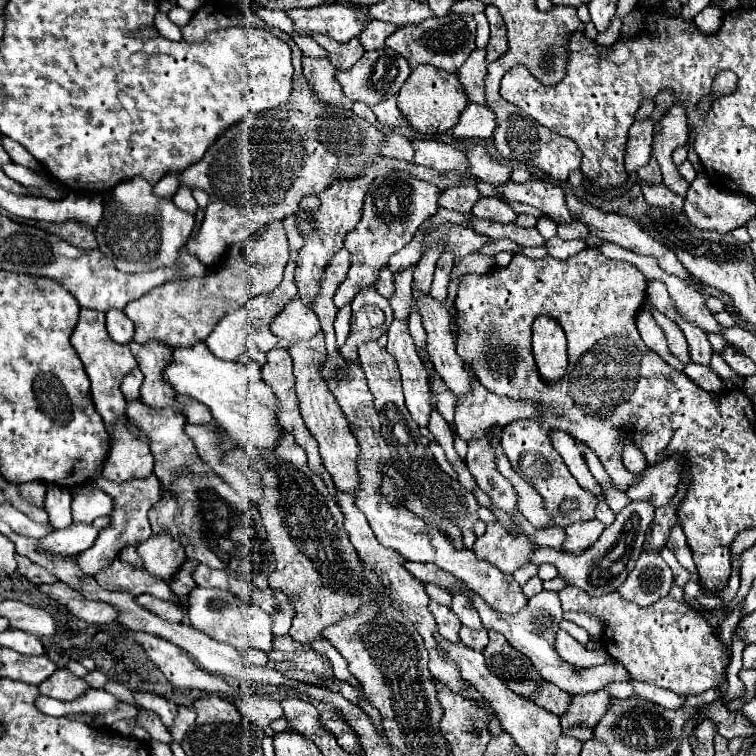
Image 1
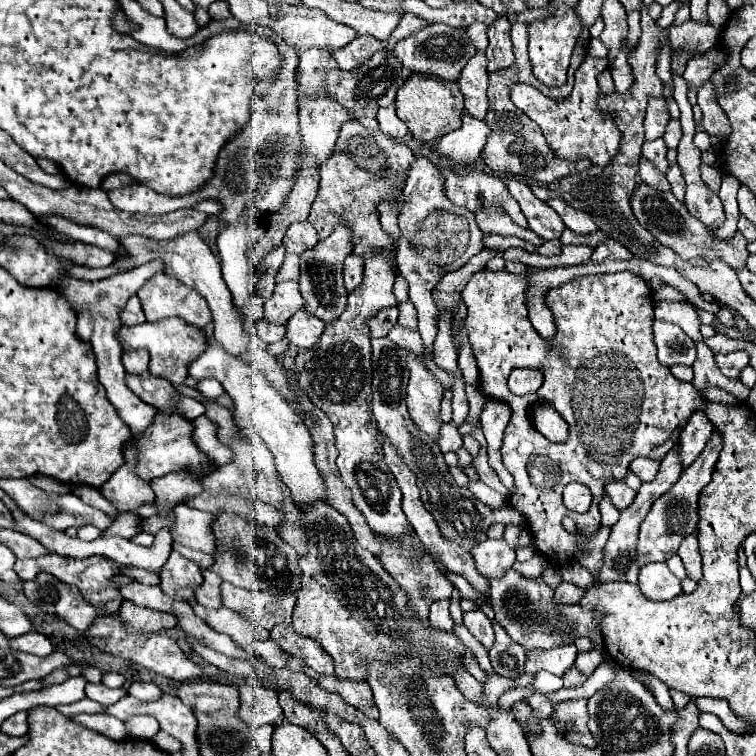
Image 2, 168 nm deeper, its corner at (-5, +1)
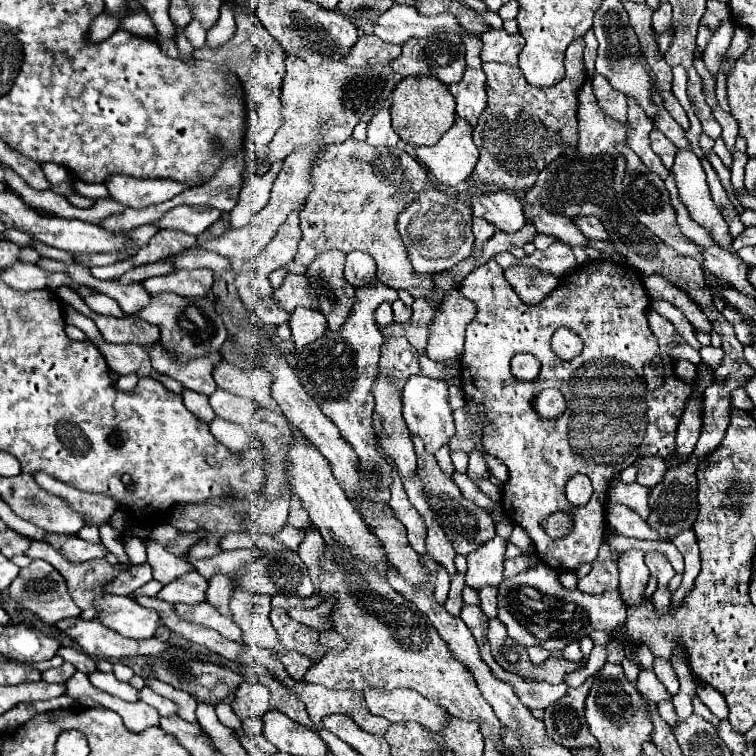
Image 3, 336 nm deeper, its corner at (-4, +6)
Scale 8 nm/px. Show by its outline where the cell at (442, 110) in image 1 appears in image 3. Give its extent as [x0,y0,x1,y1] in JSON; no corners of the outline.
[391,76,455,146]

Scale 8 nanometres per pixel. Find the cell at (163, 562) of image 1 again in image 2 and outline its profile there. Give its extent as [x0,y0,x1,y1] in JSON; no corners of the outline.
[160,551,202,603]

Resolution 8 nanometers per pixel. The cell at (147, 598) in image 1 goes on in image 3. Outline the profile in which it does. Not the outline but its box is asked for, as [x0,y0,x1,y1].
[97,594,161,640]

